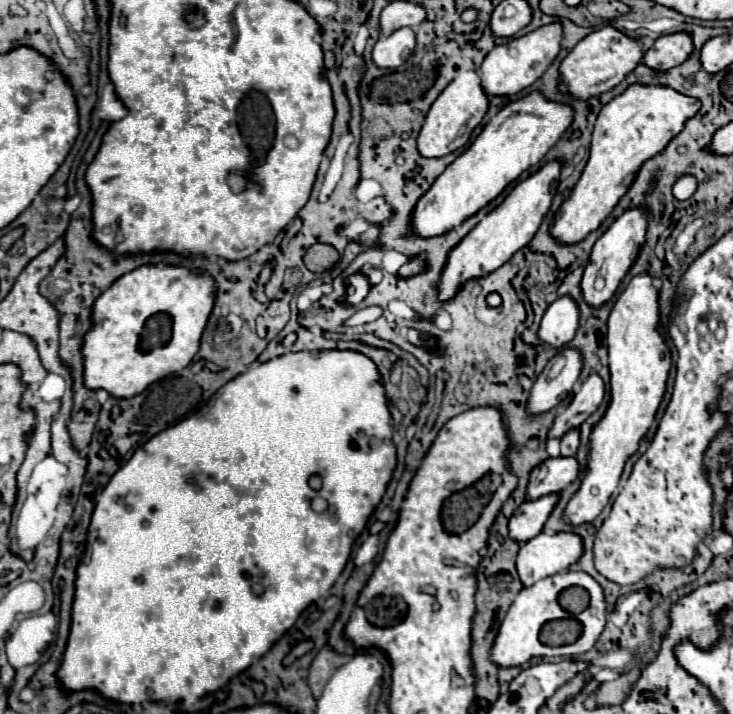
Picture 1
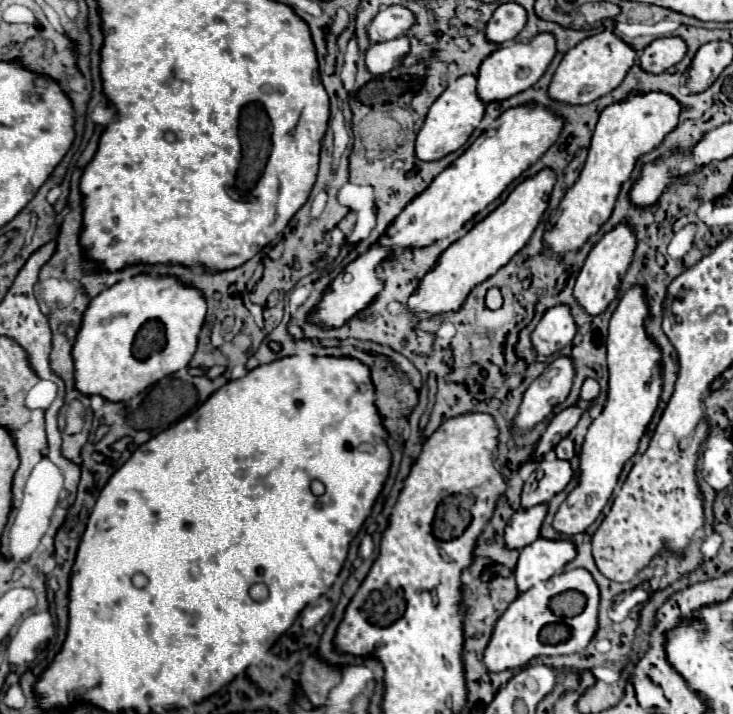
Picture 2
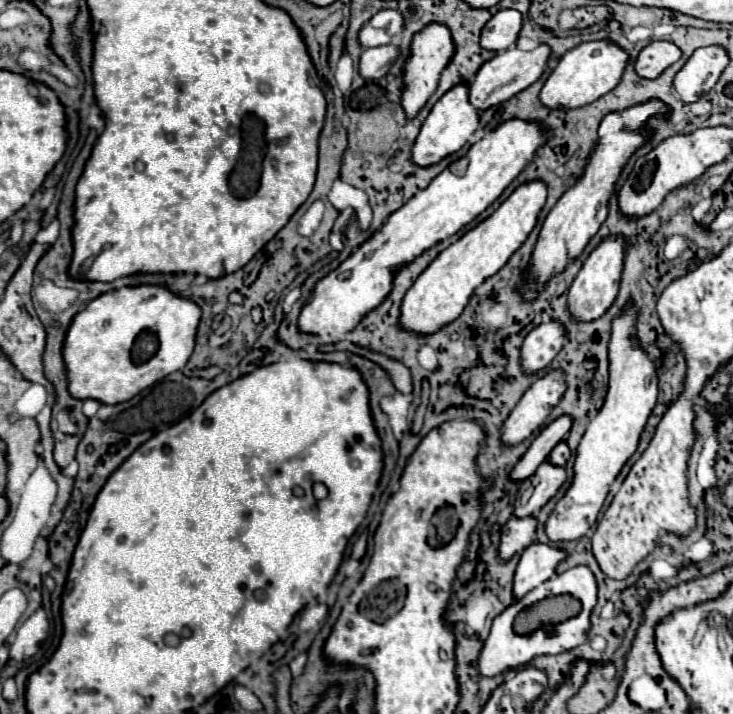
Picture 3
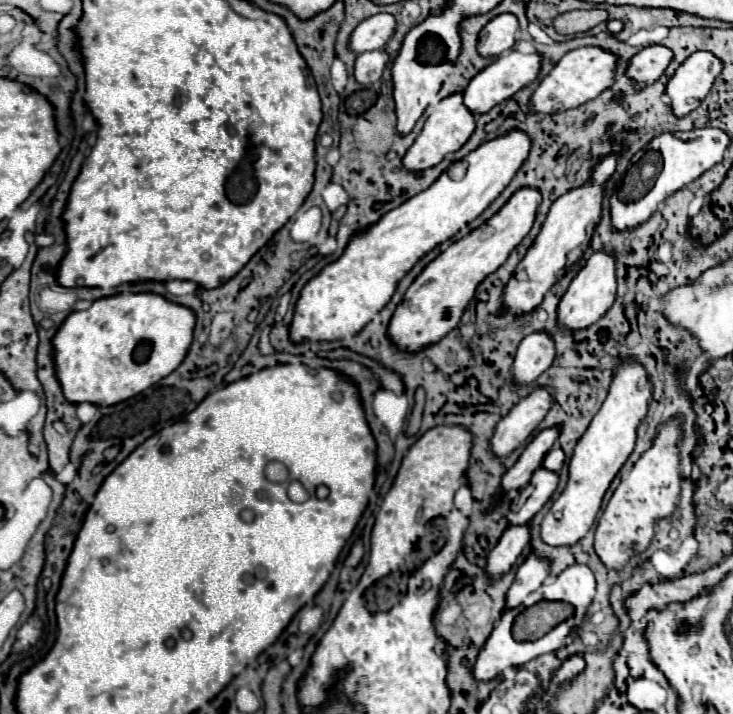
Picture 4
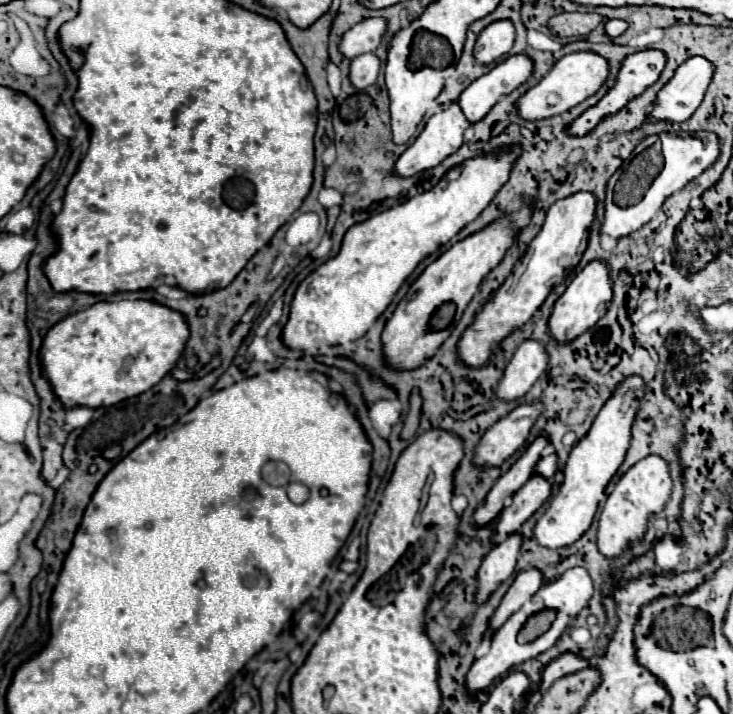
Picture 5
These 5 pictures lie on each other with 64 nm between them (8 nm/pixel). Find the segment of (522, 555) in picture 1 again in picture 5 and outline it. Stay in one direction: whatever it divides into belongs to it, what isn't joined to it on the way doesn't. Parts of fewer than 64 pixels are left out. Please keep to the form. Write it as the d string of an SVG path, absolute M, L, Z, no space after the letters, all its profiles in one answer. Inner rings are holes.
M530 568L530 570L522 570L516 574L510 590L506 592L506 596L502 598L496 616L492 616L490 620L490 630L486 636L492 636L492 632L504 624L504 620L508 620L508 616L512 616L512 612L520 610L524 600L528 600L540 586L542 586L542 572L538 568Z

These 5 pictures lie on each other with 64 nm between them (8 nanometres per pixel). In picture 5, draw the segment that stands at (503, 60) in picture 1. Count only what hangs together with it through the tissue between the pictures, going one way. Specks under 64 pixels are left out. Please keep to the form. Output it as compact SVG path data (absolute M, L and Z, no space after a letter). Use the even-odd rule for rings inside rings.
M512 54L496 64L490 72L474 80L458 98L466 118L474 124L482 120L490 108L502 98L524 84L534 72L534 62L524 54Z

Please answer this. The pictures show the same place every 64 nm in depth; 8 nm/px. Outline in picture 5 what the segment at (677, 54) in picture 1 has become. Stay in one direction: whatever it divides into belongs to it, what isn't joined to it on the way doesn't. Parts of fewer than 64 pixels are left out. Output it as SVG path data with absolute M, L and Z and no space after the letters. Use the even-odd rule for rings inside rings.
M642 50L642 52L630 54L630 56L622 62L622 68L620 68L620 72L618 72L616 86L614 86L594 108L588 108L580 118L576 118L576 120L572 122L572 126L568 128L568 132L574 134L574 136L584 136L586 132L590 132L604 116L608 116L608 114L612 114L612 112L618 112L620 108L624 108L624 104L628 104L628 100L632 100L634 96L642 94L648 86L652 86L652 84L660 78L664 66L666 66L666 54L664 54L662 50Z

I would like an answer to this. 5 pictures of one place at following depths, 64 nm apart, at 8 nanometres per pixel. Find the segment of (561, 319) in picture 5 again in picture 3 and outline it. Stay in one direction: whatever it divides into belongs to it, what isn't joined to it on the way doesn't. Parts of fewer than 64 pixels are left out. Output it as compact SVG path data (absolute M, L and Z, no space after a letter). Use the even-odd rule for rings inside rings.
M608 236L592 250L592 254L586 258L584 266L576 274L568 292L568 306L572 316L576 316L576 320L596 320L610 308L610 304L614 302L618 294L620 276L624 268L624 256L626 256L624 236Z

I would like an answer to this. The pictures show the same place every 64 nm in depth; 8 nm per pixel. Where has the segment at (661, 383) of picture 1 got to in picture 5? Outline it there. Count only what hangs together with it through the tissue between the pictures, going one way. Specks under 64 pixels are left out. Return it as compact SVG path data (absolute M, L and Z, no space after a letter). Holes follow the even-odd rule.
M626 376L622 382L618 382L612 396L606 400L598 416L594 418L588 434L576 442L574 450L570 452L570 458L564 468L564 482L558 490L558 494L550 500L550 506L540 516L534 528L534 536L540 546L546 548L564 548L574 544L584 536L584 532L590 528L594 514L598 510L600 500L604 498L604 490L612 476L622 466L626 452L630 448L632 440L632 424L636 420L636 414L640 410L640 402L644 398L646 384L640 376Z

